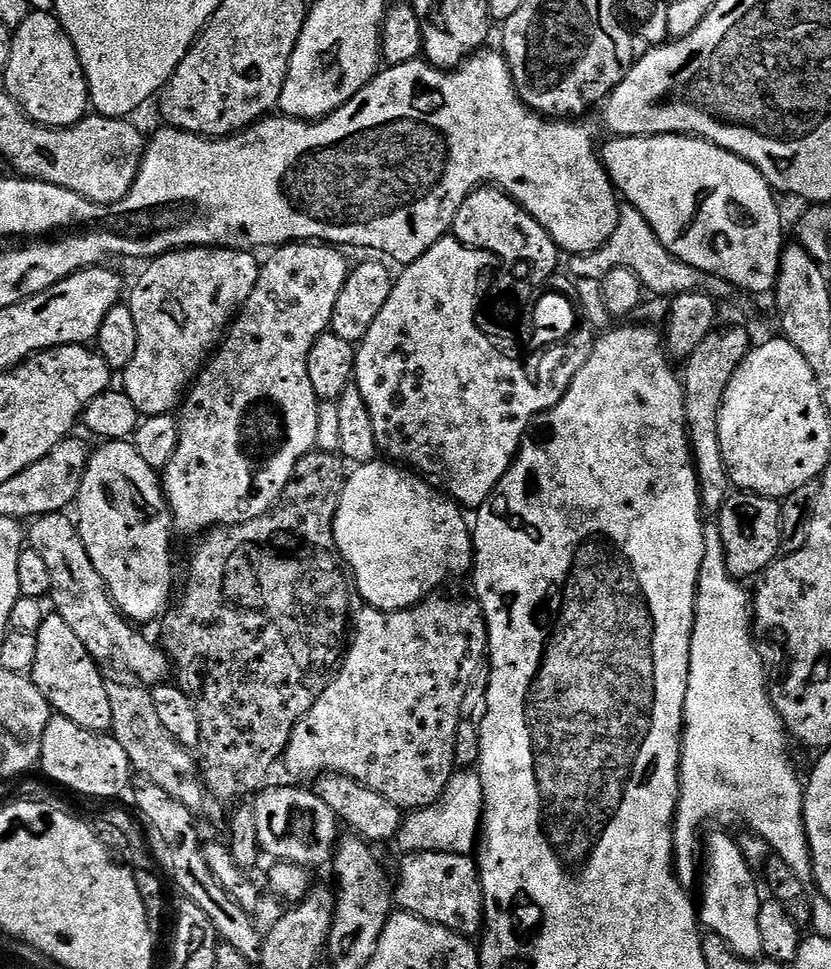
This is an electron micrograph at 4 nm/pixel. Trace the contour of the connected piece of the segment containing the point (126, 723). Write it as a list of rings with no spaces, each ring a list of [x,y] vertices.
[[[136,682],[124,683],[128,684],[108,684],[112,715],[110,732],[126,750],[133,773],[154,782],[154,786],[162,786],[162,790],[166,790],[170,798],[182,802],[182,806],[186,806],[197,817],[218,815],[222,808],[221,801],[214,799],[204,785],[197,757],[189,749],[182,747],[178,738],[174,738],[174,734],[166,730],[166,726],[162,726],[151,691]]]

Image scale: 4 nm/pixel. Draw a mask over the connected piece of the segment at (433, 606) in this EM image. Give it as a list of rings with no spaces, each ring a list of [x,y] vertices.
[[[437,595],[435,598],[421,600],[412,608],[403,608],[400,612],[384,612],[380,608],[361,607],[354,616],[354,635],[348,645],[344,663],[340,665],[340,673],[332,679],[332,684],[321,694],[318,702],[297,722],[292,731],[292,737],[282,757],[283,767],[288,767],[292,776],[319,777],[321,774],[335,774],[349,776],[357,780],[366,788],[372,788],[378,794],[390,798],[394,806],[402,810],[415,810],[425,808],[434,802],[446,790],[453,772],[457,771],[458,761],[456,756],[456,732],[462,723],[460,711],[464,708],[464,699],[472,688],[472,679],[480,672],[480,663],[485,663],[489,655],[488,650],[488,622],[484,618],[484,610],[475,599],[447,600],[446,597]]]

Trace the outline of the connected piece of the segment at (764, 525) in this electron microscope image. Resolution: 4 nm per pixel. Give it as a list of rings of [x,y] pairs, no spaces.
[[[736,494],[729,499],[728,503],[718,513],[718,527],[722,546],[726,554],[726,566],[730,574],[741,582],[748,582],[751,576],[759,577],[767,572],[771,564],[775,564],[781,555],[780,547],[780,522],[782,519],[782,508],[771,496],[754,496],[751,494]]]

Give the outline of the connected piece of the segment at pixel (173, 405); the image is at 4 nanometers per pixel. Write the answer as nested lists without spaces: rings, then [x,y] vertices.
[[[182,248],[147,261],[148,269],[137,278],[130,301],[138,330],[138,350],[134,350],[130,366],[122,372],[122,390],[134,402],[141,417],[166,416],[177,411],[182,397],[200,375],[258,282],[262,264],[252,256],[255,255],[251,251],[238,248]]]

